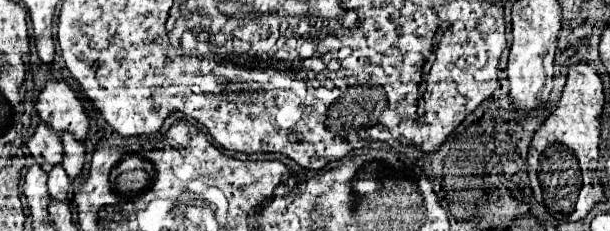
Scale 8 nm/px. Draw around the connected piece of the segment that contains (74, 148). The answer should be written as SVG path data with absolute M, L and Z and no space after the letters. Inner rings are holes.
M65 133L61 135L63 147L65 147L65 157L63 157L63 169L69 175L69 179L77 179L83 173L83 165L85 165L85 147L81 141L73 139L73 135Z

